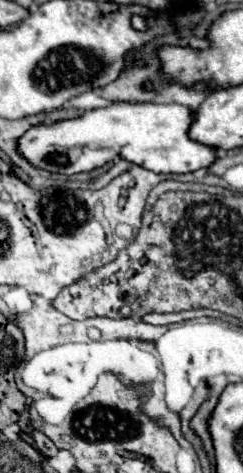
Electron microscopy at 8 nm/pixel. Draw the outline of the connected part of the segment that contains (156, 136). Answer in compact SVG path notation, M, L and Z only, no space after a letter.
M119 102L107 108L87 110L75 120L33 126L19 140L19 152L33 166L61 174L89 172L109 162L115 154L157 174L187 174L209 168L217 160L215 148L189 138L193 120L195 112L181 104Z

